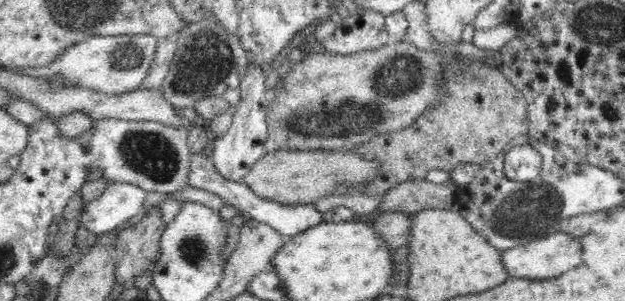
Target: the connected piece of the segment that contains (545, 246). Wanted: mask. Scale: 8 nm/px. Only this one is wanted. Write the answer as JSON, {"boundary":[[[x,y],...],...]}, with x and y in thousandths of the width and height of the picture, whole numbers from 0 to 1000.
{"boundary":[[[885,771],[859,797],[834,807],[830,817],[803,834],[803,874],[814,917],[821,924],[850,924],[850,930],[875,930],[898,917],[920,890],[930,870],[930,804],[926,784],[914,784],[907,771]]]}

